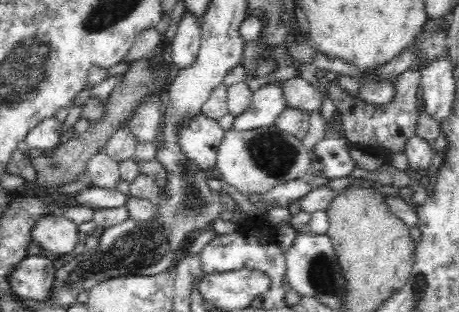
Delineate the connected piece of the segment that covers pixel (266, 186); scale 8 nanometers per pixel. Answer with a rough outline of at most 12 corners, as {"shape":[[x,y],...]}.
{"shape":[[271,126],[223,134],[215,166],[243,194],[309,175],[301,140]]}

